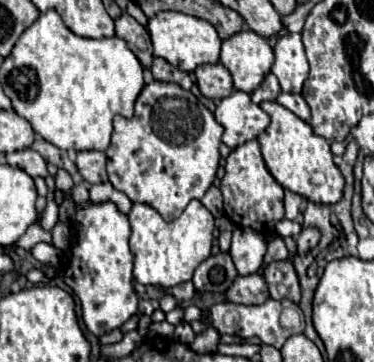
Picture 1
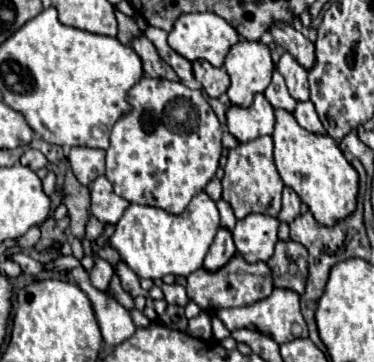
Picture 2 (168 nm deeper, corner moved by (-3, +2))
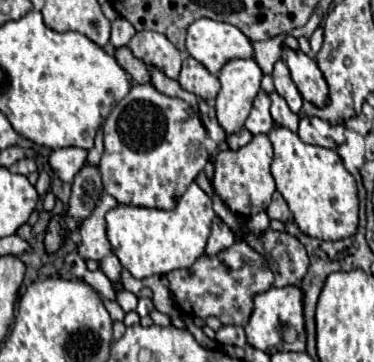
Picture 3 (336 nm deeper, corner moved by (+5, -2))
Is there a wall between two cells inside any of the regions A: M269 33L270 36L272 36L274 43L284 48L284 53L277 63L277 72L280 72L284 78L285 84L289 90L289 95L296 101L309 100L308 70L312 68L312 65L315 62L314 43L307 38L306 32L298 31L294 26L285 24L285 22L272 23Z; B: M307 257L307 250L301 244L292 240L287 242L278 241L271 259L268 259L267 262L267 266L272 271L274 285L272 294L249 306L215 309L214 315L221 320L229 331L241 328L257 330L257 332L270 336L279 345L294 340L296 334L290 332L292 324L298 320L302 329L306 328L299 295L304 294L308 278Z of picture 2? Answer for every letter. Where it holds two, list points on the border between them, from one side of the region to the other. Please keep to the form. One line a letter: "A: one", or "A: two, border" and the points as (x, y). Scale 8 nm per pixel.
A: two, border (284, 51), (286, 50), (307, 71)
B: two, border (274, 288), (289, 289), (299, 294)

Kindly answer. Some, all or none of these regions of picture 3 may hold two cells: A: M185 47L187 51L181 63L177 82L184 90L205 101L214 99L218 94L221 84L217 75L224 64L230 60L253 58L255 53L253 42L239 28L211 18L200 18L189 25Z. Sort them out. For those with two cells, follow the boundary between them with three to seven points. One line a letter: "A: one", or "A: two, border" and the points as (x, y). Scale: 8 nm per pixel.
A: two, border (186, 54), (188, 53), (200, 61), (216, 75)

